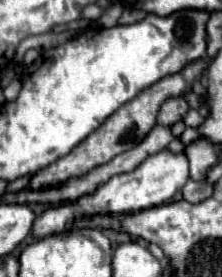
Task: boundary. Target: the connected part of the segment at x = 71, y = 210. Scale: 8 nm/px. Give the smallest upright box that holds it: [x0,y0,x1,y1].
[31,149,189,239]

